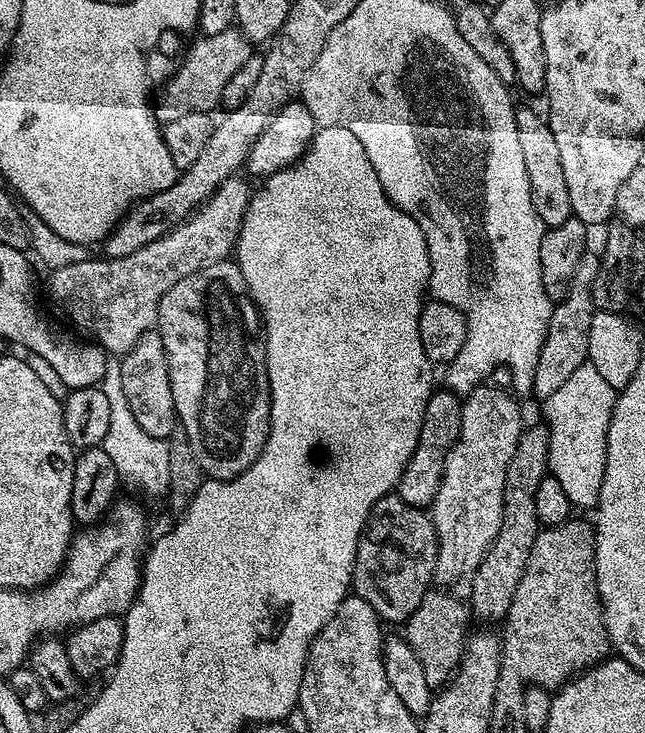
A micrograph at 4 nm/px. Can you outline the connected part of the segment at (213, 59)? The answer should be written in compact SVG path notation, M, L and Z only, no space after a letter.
M235 27L222 30L220 34L213 36L201 35L199 39L191 41L192 49L190 44L171 78L164 81L159 89L154 111L161 125L174 122L174 118L183 118L191 112L211 113L212 107L220 104L222 86L230 82L230 77L246 63L246 58L254 55L253 45L249 44L248 39Z

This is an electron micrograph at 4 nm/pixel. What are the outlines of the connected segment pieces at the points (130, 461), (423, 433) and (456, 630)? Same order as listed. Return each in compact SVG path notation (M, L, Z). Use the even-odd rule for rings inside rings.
M119 363L108 365L106 391L110 398L110 430L106 447L114 462L114 470L118 470L121 481L128 484L136 492L144 496L167 497L170 486L170 443L168 440L150 438L142 426L134 418L134 410L130 410L130 402L126 402L126 390L122 390L122 374Z
M447 390L433 391L426 402L426 414L422 418L422 430L418 434L418 446L406 462L406 470L398 485L398 494L410 506L427 509L438 494L444 477L444 460L460 438L462 426L462 400L455 392Z
M430 590L426 598L422 598L422 606L418 606L418 610L414 610L414 614L403 625L403 635L414 654L418 654L418 662L422 662L422 671L426 673L426 682L433 690L447 684L463 660L466 637L470 632L468 620L470 608L465 601L447 590Z

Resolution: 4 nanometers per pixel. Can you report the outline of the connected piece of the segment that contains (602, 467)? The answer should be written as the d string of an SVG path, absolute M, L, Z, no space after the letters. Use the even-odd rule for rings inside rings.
M585 362L570 374L570 378L559 388L550 394L550 398L543 401L543 423L550 429L548 433L548 470L551 476L558 478L562 490L566 490L566 498L570 498L573 509L595 509L600 501L602 482L600 476L606 474L606 436L610 430L610 420L614 414L617 389L609 388L606 378L594 370L594 366Z

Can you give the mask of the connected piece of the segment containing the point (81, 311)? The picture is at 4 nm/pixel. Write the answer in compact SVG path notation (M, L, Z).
M239 175L231 176L183 224L150 242L150 246L126 254L126 258L89 258L51 269L48 292L68 315L71 327L109 354L129 352L146 333L153 331L160 319L162 298L174 282L182 282L182 278L190 278L190 274L207 264L233 255L244 215L254 195L253 189L248 189L249 181L240 179Z

